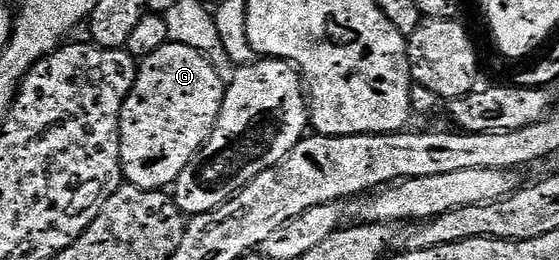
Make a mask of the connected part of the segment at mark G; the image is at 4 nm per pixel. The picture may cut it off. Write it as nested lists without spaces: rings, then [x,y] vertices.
[[[169,41],[160,52],[152,52],[152,56],[141,59],[138,75],[134,81],[134,86],[130,90],[130,95],[124,100],[124,108],[120,112],[120,156],[122,157],[122,176],[129,185],[145,190],[166,190],[173,187],[174,181],[184,172],[184,168],[198,155],[198,149],[210,140],[210,134],[213,132],[214,123],[217,120],[218,113],[221,110],[223,91],[223,75],[218,74],[210,58],[205,53],[186,47],[182,43]]]

